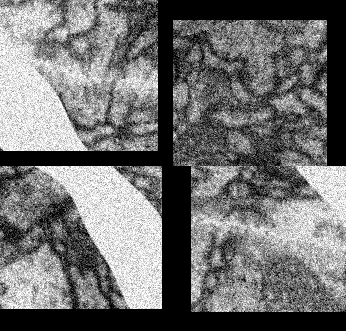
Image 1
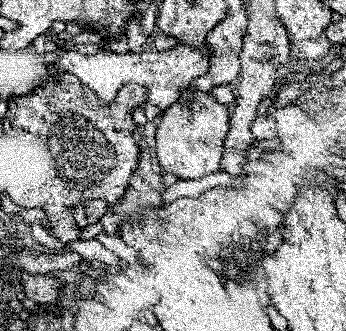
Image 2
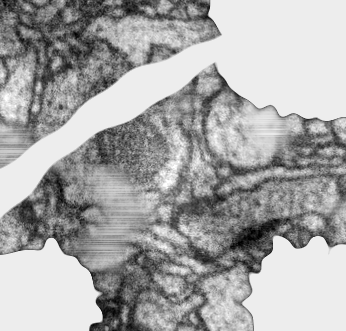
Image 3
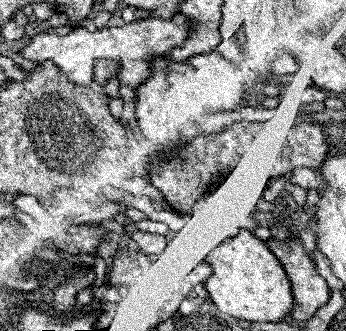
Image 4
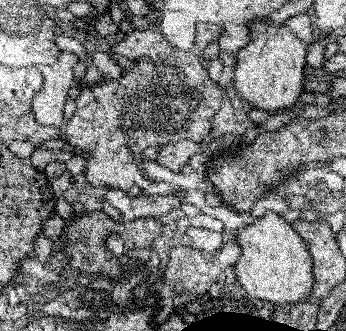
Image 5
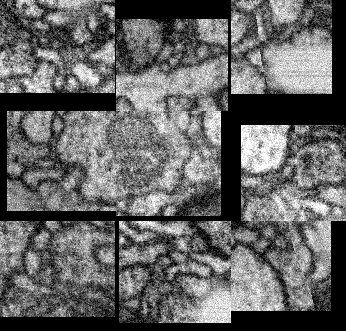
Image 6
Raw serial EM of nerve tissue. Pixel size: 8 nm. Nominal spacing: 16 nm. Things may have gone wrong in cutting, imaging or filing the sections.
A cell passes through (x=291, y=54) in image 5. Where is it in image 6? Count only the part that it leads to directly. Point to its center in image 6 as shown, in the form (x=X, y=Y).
(x=255, y=137)

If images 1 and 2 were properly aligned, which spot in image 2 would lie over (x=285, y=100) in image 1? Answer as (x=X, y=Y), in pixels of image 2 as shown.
(x=89, y=247)

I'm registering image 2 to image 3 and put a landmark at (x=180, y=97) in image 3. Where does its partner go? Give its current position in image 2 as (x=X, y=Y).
(x=132, y=104)

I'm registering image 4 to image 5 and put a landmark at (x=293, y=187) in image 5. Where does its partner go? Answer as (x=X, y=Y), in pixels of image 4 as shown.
(x=262, y=203)

